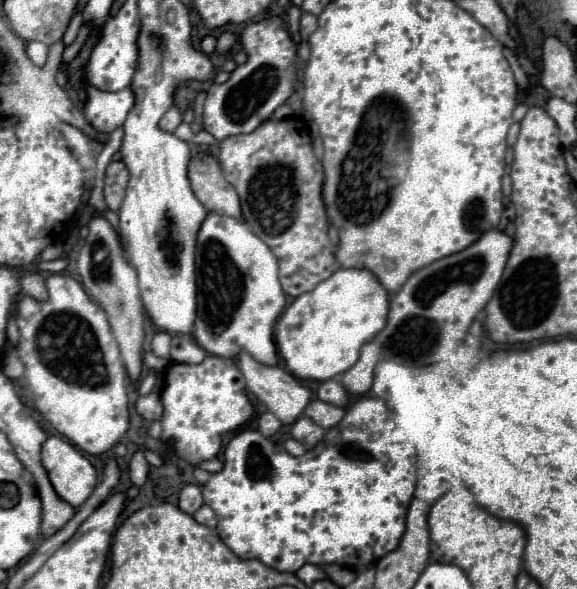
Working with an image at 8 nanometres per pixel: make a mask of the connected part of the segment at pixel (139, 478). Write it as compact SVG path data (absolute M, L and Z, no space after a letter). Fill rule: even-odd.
M135 451L135 455L131 457L131 463L129 463L129 475L131 475L133 485L143 485L147 479L147 473L149 473L149 463L147 463L143 451Z

